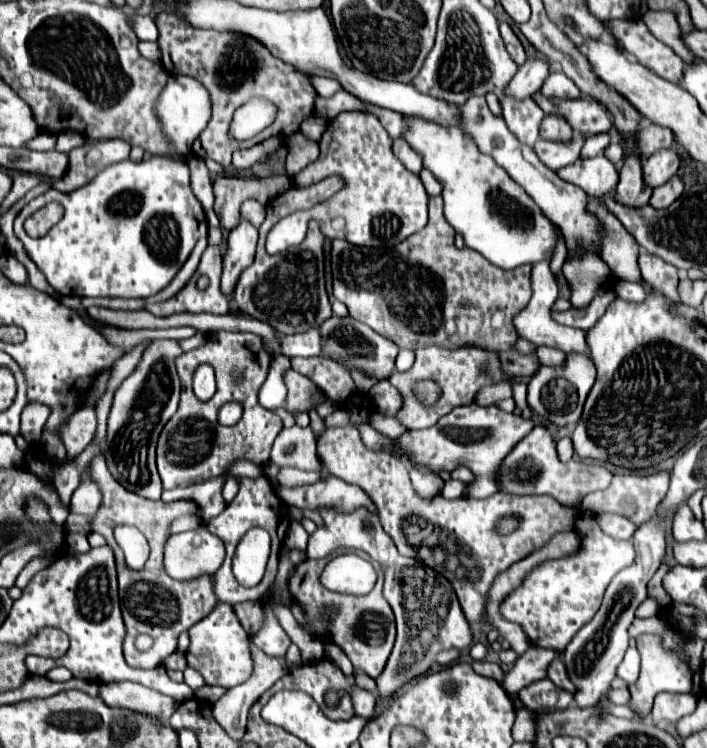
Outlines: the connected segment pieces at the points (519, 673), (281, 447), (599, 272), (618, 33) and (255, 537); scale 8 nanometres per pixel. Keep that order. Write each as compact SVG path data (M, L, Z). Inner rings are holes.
M529 647L521 655L521 659L515 661L515 665L505 673L503 687L509 695L517 695L523 687L547 677L547 665L557 655L551 655L551 651L543 651L541 647Z
M283 427L277 435L271 461L279 467L299 467L303 471L321 471L323 463L317 455L315 433L311 427Z
M579 251L577 255L567 257L563 275L571 283L571 305L575 309L585 309L591 303L599 279L611 281L609 267L593 251Z
M641 19L631 23L608 21L606 27L621 49L637 49L637 61L661 77L679 83L683 59L665 43L655 39Z
M251 529L243 535L233 555L233 575L243 587L255 587L265 573L271 537L265 529Z

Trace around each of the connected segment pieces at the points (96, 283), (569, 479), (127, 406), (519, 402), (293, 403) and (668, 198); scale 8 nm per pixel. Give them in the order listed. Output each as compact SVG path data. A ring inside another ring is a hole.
M153 155L139 163L127 159L107 165L85 187L73 193L47 191L23 207L15 219L15 235L23 241L29 257L43 271L51 287L61 295L75 297L123 297L123 299L147 299L159 293L171 283L177 271L187 261L199 237L207 235L207 219L201 203L191 191L191 171L183 159ZM59 201L65 207L63 219L41 239L31 239L23 231L23 221L29 213L35 213L39 205Z
M537 425L535 431L531 431L531 435L527 435L527 439L523 439L523 443L519 443L519 447L511 451L511 455L507 455L501 467L501 491L523 493L523 495L545 493L557 499L561 505L573 505L577 499L585 497L587 493L605 489L611 483L611 479L613 473L601 463L583 461L583 459L571 459L567 463L561 463L551 433L541 425Z
M159 339L153 341L137 369L121 383L115 391L113 407L107 423L107 437L103 443L103 457L109 473L117 483L121 483L127 491L133 491L147 499L161 497L161 479L155 467L155 447L165 423L175 415L179 403L181 383L175 371L175 357L181 355L179 341Z
M513 383L512 391L516 406L523 411L523 415L527 415L531 419L533 415L529 411L529 405L526 401L527 385L525 383Z
M290 369L285 373L285 384L288 393L286 399L286 410L291 414L309 412L314 404L313 394L319 389L307 377Z
M673 175L665 185L653 189L653 197L651 197L649 203L653 207L659 207L659 209L669 207L681 195L681 191L683 191L683 181L681 181L679 175Z

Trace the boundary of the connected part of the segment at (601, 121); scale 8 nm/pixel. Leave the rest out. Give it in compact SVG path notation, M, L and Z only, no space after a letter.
M537 91L533 93L533 99L545 113L563 115L575 131L583 131L585 135L603 133L613 127L609 111L593 97L585 95L579 99L551 99Z

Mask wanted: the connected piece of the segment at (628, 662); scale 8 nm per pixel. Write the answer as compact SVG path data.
M629 647L625 653L625 659L621 661L621 669L619 669L619 677L623 681L627 681L627 685L633 685L639 677L639 651L637 647Z

